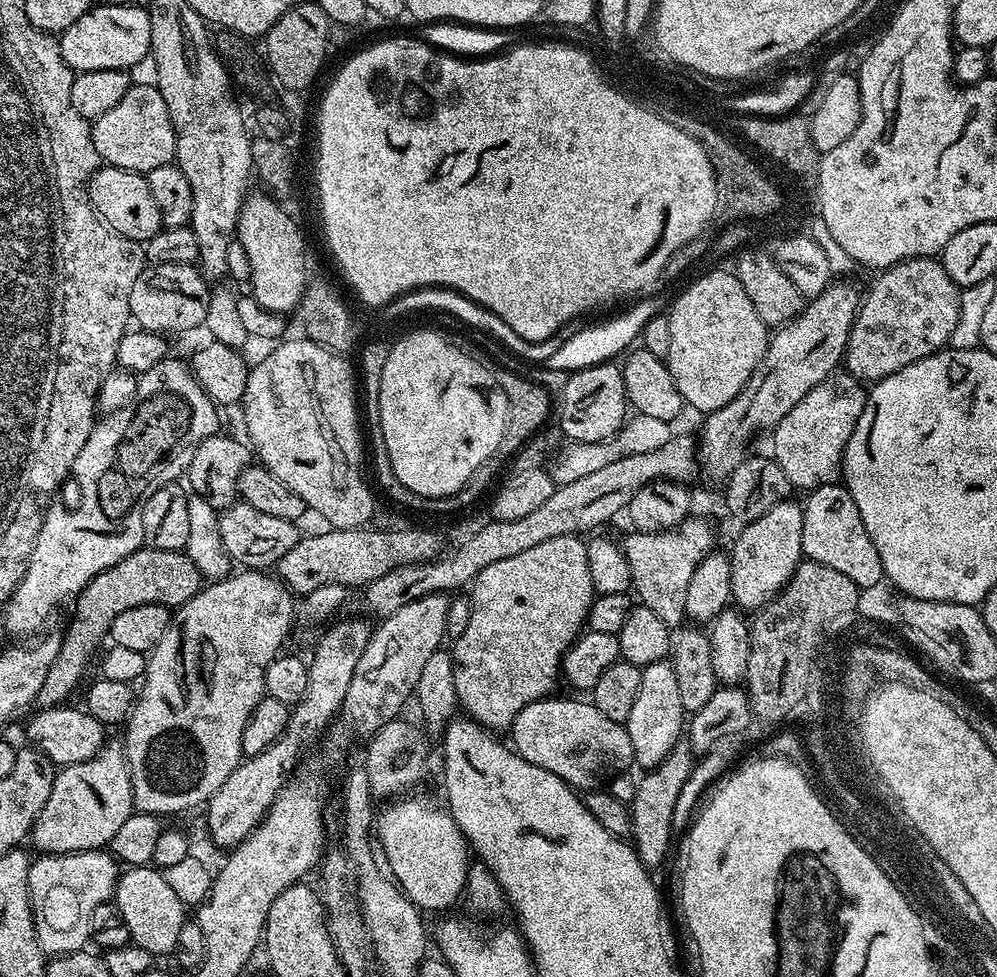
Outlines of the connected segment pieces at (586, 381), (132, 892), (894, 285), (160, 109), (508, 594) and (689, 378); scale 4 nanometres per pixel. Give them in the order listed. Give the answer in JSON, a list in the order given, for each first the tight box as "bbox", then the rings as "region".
[{"bbox":[558,362,630,442],"region":[[[616,362],[592,365],[589,368],[572,372],[565,380],[568,381],[565,382],[564,393],[560,396],[560,404],[564,407],[564,417],[558,420],[558,427],[564,431],[565,437],[572,442],[607,442],[611,440],[623,428],[630,412],[621,365]]]},{"bbox":[114,866,186,958],"region":[[[132,866],[121,871],[114,893],[114,903],[126,922],[128,934],[133,945],[141,947],[155,958],[161,958],[176,948],[180,940],[180,931],[184,928],[186,906],[170,890],[163,871],[152,866]]]},{"bbox":[842,258,962,382],"region":[[[910,258],[883,269],[877,276],[872,289],[863,293],[842,357],[847,375],[861,382],[881,380],[941,351],[951,341],[960,317],[962,289],[946,274],[939,259]]]},{"bbox":[91,83,176,174],"region":[[[133,83],[126,90],[126,94],[122,94],[122,102],[118,102],[118,106],[113,106],[111,110],[106,110],[106,114],[102,114],[96,120],[91,121],[91,125],[94,150],[98,150],[100,159],[105,165],[147,174],[158,166],[166,166],[175,161],[176,131],[170,122],[170,110],[166,110],[166,102],[163,100],[162,94],[156,89],[155,83]]]},{"bbox":[451,535,594,734],"region":[[[579,535],[559,536],[550,538],[546,542],[538,542],[538,546],[530,546],[530,550],[522,550],[522,554],[514,554],[514,558],[502,558],[502,562],[494,562],[494,566],[486,566],[472,581],[470,585],[470,599],[472,609],[470,610],[470,623],[466,625],[464,633],[454,642],[451,649],[452,661],[454,662],[454,690],[456,691],[456,702],[461,709],[464,708],[469,717],[477,724],[482,725],[493,734],[511,729],[514,718],[522,706],[526,706],[535,700],[551,697],[557,690],[556,683],[562,680],[562,661],[565,652],[572,647],[577,636],[581,635],[588,619],[588,607],[592,605],[594,593],[590,582],[590,566],[586,562],[587,543]]]},{"bbox":[666,271,770,414],"region":[[[731,271],[708,272],[670,304],[666,315],[670,322],[670,350],[666,363],[685,405],[699,414],[707,414],[726,406],[726,402],[734,402],[762,362],[770,339],[769,325],[758,318],[758,310],[754,310],[754,302],[746,298],[742,282]]]}]

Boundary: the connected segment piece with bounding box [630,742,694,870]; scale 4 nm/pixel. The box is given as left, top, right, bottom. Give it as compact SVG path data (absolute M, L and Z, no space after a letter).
M681 742L674 746L674 750L670 750L670 754L666 754L666 758L656 768L649 768L643 773L644 777L639 777L636 785L636 793L630 801L630 811L632 813L632 835L631 843L636 849L636 853L640 855L641 862L644 867L649 870L656 870L656 867L663 862L668 856L668 847L674 843L674 837L671 832L671 823L673 821L674 806L677 805L678 794L682 791L687 778L691 774L694 765L694 753L687 743Z

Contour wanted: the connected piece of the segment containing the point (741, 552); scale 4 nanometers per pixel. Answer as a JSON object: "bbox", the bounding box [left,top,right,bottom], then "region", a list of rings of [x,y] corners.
{"bbox":[730,498,804,610],"region":[[[789,498],[778,502],[762,518],[754,518],[754,522],[743,525],[736,536],[736,541],[730,547],[732,557],[732,569],[730,570],[730,586],[732,587],[732,600],[735,607],[740,610],[752,608],[759,610],[764,605],[769,604],[781,590],[788,585],[794,570],[804,556],[802,550],[802,522],[804,521],[804,509],[799,503],[795,504],[795,499]]]}

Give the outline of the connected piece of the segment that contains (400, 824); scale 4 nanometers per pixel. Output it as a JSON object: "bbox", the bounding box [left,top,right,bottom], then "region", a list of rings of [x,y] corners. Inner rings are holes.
{"bbox":[374,796,470,914],"region":[[[412,796],[401,804],[392,803],[396,802],[385,803],[388,805],[379,809],[374,820],[378,848],[384,851],[383,863],[388,863],[392,880],[419,909],[428,914],[447,913],[452,910],[447,908],[461,903],[464,887],[468,885],[470,845],[441,801],[439,804],[424,796]]]}

